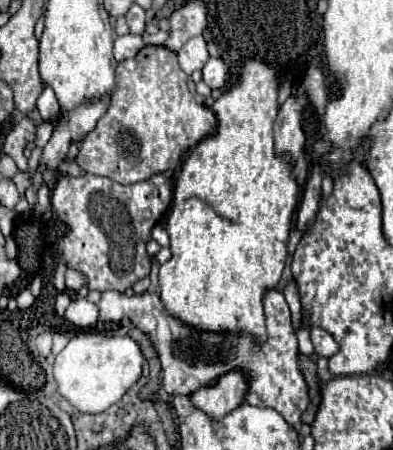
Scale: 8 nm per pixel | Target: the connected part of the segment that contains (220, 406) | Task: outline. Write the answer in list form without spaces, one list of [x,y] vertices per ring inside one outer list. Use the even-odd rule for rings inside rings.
[[[231,369],[225,375],[219,375],[213,385],[199,387],[189,393],[193,407],[207,413],[213,421],[223,419],[229,411],[237,409],[243,403],[243,397],[249,389],[249,377],[243,369]]]

